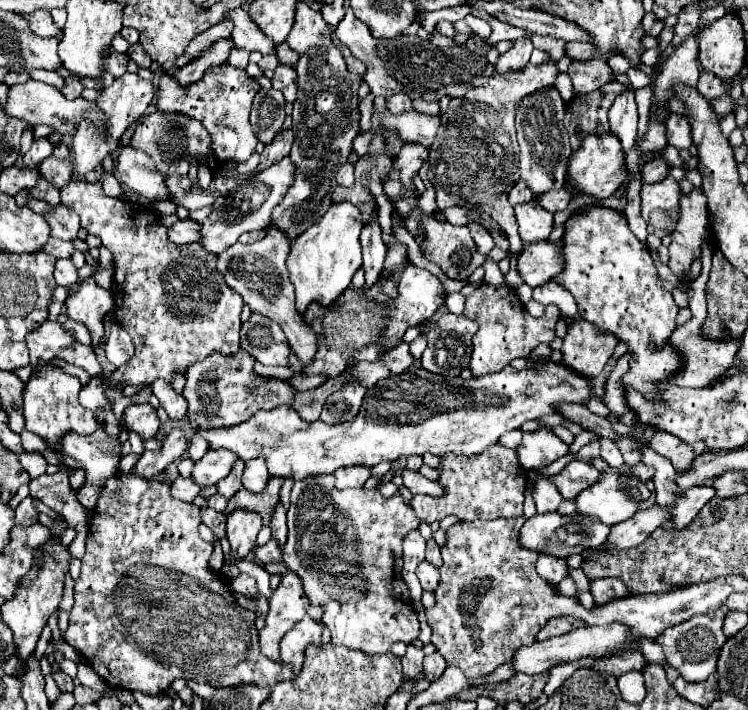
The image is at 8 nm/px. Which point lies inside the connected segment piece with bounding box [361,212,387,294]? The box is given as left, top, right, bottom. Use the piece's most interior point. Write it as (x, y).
(373, 248)

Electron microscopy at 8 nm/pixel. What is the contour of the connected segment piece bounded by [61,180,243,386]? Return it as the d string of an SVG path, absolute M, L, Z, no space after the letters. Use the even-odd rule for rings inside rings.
M73 180L67 188L63 188L61 192L61 204L65 204L67 208L75 210L81 218L81 226L93 234L93 236L99 236L101 238L101 244L113 254L115 258L115 320L127 330L127 334L131 336L131 342L135 346L135 356L121 368L117 368L111 376L105 376L105 382L113 382L113 384L149 384L151 380L157 380L157 378L163 378L167 382L171 382L173 374L185 374L187 368L199 360L205 360L207 356L211 356L213 352L219 352L219 354L235 354L239 352L239 328L241 328L241 320L239 320L239 314L243 310L243 300L239 294L235 294L233 290L229 290L229 286L225 284L223 276L219 276L219 272L215 272L215 256L207 256L205 252L201 252L197 246L177 246L177 244L171 244L169 238L167 238L167 228L159 224L159 220L155 218L155 212L149 208L149 206L133 206L133 204L127 204L125 200L121 198L111 198L107 194L101 192L101 182L85 182L85 180Z

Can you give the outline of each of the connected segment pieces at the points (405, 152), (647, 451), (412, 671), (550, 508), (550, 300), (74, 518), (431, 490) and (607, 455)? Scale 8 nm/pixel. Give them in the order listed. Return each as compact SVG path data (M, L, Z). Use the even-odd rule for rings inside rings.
M407 142L401 148L401 152L395 156L393 168L399 172L399 182L403 184L405 190L415 192L413 176L419 174L425 158L427 158L427 148L423 144L419 144L419 142Z
M651 446L643 448L643 462L653 466L655 472L655 488L657 498L655 504L661 508L669 508L669 522L673 530L683 530L691 520L699 514L699 510L715 496L711 486L699 486L691 490L681 490L673 478L673 468L669 460L663 460Z
M409 644L407 646L407 652L405 652L405 656L401 658L401 664L403 664L403 674L407 676L407 678L415 678L419 672L421 672L421 668L423 668L423 650L421 648L417 648L417 646L413 646L413 644Z
M541 478L535 482L533 500L537 506L537 514L555 512L559 508L559 504L563 502L563 498L559 496L559 490L555 486L551 486L551 482L547 478Z
M547 282L543 286L533 288L533 298L537 302L541 302L543 306L557 304L559 310L561 310L561 314L567 316L567 318L573 318L577 314L577 304L575 304L573 296L563 286L559 286L555 282Z
M67 472L43 474L29 482L29 496L39 498L43 504L59 512L67 526L77 530L77 536L70 544L71 555L81 559L85 554L85 540L87 537L87 508L79 504L69 480Z
M403 470L403 484L411 490L411 494L427 494L427 496L443 496L443 486L437 482L427 480L423 474L419 472L411 472L411 470Z
M601 440L601 454L599 454L611 468L619 468L623 466L623 456L619 452L619 448L615 444L611 444L611 440Z

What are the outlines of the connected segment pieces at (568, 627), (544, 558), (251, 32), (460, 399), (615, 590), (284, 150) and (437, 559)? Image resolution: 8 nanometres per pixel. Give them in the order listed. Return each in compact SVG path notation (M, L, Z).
M563 618L551 620L551 624L547 624L547 628L543 628L543 632L539 632L537 640L541 642L541 640L549 640L553 636L563 636L575 628L581 628L581 626L585 626L585 624L579 624L579 620L563 620Z
M539 554L537 572L539 572L545 580L549 580L549 582L553 582L553 584L559 584L559 582L567 576L569 568L567 568L565 558L555 558L555 556L549 556L549 554Z
M235 8L223 14L223 18L229 18L233 22L233 32L231 32L231 40L235 40L235 46L253 52L259 50L261 54L273 54L275 46L271 44L271 40L267 40L267 36L263 36L263 32L259 32L259 28L255 28L255 24L251 24L251 18L247 16L247 12L243 8Z
M547 362L541 368L529 368L529 370L513 370L503 368L497 374L483 374L473 376L471 380L461 378L445 378L439 374L431 374L423 368L417 372L403 372L397 376L389 376L379 380L379 384L371 386L367 390L367 396L361 404L359 414L337 426L329 426L321 420L305 422L299 418L299 414L289 406L279 406L275 410L259 410L243 424L237 424L235 428L219 428L215 432L197 432L203 438L211 442L211 448L225 448L233 454L237 454L241 460L253 460L263 458L267 462L267 470L271 476L293 476L295 480L303 480L311 474L331 474L339 468L347 466L377 466L383 460L397 460L401 456L423 456L425 452L431 452L435 456L447 456L447 454L463 454L473 456L479 452L485 452L487 446L493 446L505 432L519 428L527 420L535 420L545 414L555 414L553 404L573 402L583 404L585 398L591 396L589 380L583 380L583 376L575 376L569 368L563 368L561 364Z
M595 578L589 580L589 592L593 594L595 602L603 604L603 600L615 600L619 596L629 596L627 588L617 578Z
M292 129L281 130L270 144L267 144L261 153L261 159L272 159L272 165L288 156L295 140Z
M429 540L427 542L427 552L425 552L425 560L431 562L435 568L441 568L443 560L441 560L441 548L437 546L435 540Z

